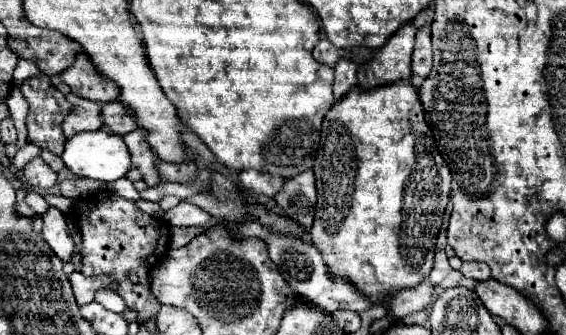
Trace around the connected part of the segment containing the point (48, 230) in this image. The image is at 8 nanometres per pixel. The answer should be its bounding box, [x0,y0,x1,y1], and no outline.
[43,207,73,261]

